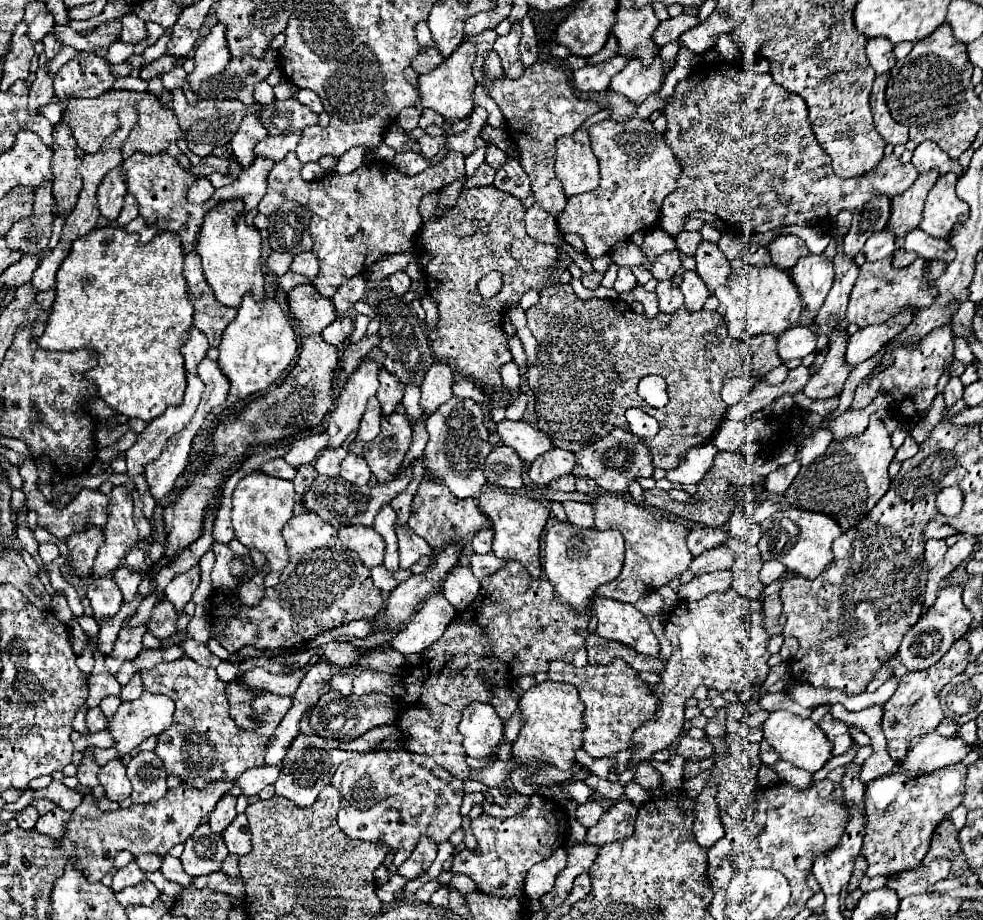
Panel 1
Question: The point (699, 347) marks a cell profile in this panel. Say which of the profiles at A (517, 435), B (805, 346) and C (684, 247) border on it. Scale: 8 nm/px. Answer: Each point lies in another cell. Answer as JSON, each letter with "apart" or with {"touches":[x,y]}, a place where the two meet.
{"A":{"touches":[546,433]},"B":{"touches":[777,350]},"C":"apart"}

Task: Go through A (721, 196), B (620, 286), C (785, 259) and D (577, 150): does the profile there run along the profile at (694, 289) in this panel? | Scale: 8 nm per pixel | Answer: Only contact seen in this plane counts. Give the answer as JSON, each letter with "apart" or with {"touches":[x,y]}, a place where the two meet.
{"A":"apart","B":"apart","C":"apart","D":"apart"}

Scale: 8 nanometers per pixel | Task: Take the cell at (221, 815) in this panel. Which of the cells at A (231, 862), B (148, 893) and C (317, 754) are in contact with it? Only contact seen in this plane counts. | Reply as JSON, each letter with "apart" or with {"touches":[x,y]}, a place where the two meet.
{"A":"apart","B":"apart","C":"apart"}

